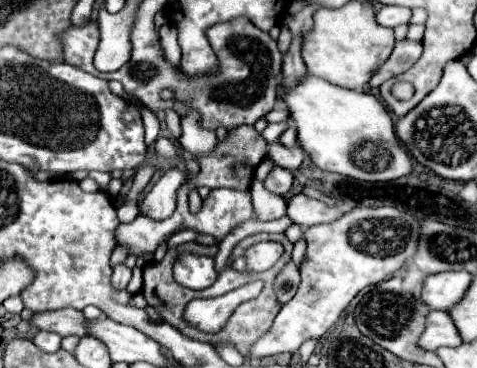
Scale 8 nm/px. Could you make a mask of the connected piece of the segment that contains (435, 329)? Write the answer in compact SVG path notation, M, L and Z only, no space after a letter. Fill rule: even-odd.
M429 311L425 331L417 343L421 349L435 351L439 347L457 347L461 343L461 337L445 311Z

